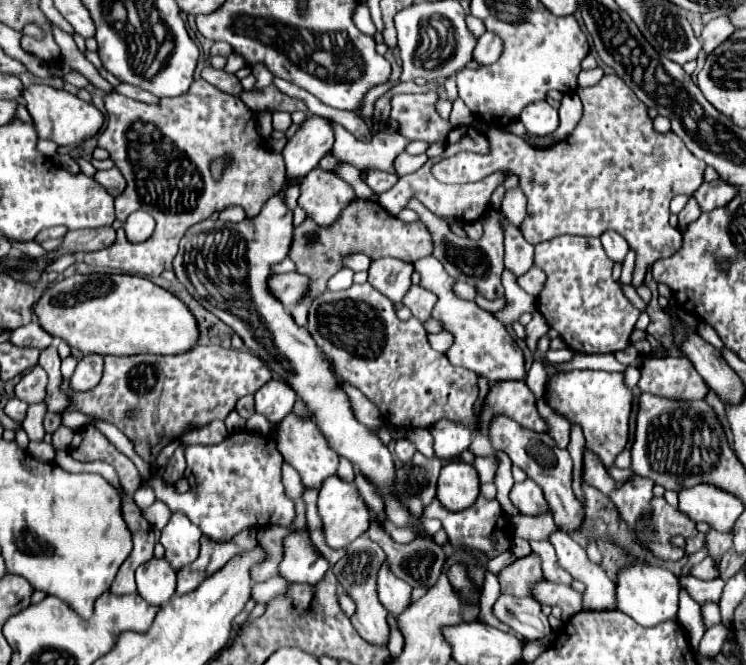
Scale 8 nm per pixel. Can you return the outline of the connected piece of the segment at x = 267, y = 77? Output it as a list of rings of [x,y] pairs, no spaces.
[[[251,65],[251,73],[257,77],[257,89],[263,89],[263,87],[267,87],[267,85],[271,85],[271,79],[273,79],[273,75],[265,69],[265,65]]]

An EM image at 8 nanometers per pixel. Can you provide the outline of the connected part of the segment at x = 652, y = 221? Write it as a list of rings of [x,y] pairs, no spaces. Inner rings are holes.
[[[605,75],[593,87],[579,87],[577,95],[583,103],[583,119],[577,129],[555,143],[553,147],[535,149],[525,143],[521,137],[511,135],[501,129],[489,131],[489,153],[471,153],[461,151],[455,157],[441,159],[433,167],[433,175],[447,184],[465,184],[480,181],[497,169],[509,169],[521,181],[521,189],[527,195],[527,217],[523,221],[521,233],[531,243],[537,245],[541,241],[549,241],[557,235],[583,235],[583,237],[599,237],[603,231],[613,229],[623,235],[631,249],[637,253],[635,271],[633,271],[633,287],[643,285],[648,267],[657,259],[671,257],[683,237],[679,229],[669,225],[669,201],[675,195],[691,195],[703,183],[705,163],[687,151],[685,143],[675,133],[657,133],[653,129],[653,121],[647,115],[647,105],[643,105],[635,93],[625,85],[625,81],[617,75]]]

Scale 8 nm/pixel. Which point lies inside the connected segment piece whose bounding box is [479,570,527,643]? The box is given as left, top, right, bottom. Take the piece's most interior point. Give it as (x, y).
(491, 589)

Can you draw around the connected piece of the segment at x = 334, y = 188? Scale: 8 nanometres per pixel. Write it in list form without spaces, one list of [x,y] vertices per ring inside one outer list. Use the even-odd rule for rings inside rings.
[[[319,167],[301,179],[299,205],[319,227],[333,225],[351,199],[355,199],[351,185]]]

